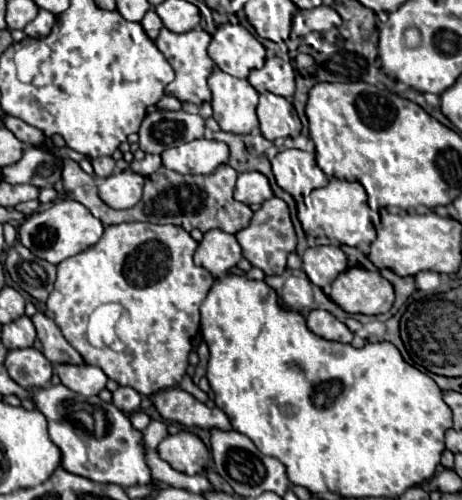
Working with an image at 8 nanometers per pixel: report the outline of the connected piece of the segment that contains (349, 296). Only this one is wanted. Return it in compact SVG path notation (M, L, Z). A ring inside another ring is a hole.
M351 267L343 271L335 279L329 297L343 311L363 315L387 313L395 301L391 283L377 271L363 267Z

